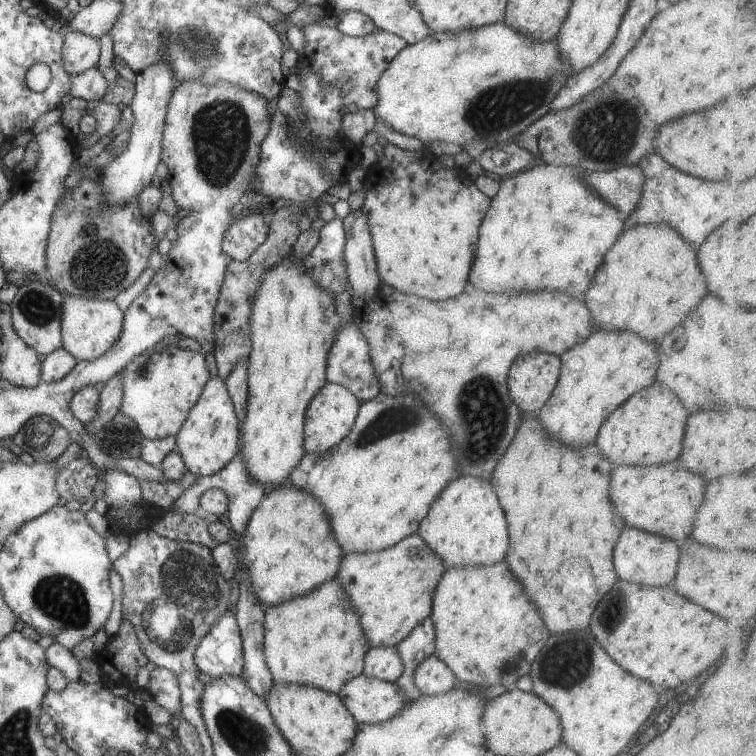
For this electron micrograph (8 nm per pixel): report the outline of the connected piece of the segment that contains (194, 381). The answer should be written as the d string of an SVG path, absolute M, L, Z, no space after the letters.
M173 345L158 352L141 353L125 364L119 374L123 374L123 398L119 410L135 422L142 437L150 440L175 437L199 399L203 386L210 380L204 353Z

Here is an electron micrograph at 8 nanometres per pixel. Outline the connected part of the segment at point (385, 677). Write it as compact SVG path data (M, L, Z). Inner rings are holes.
M370 647L364 655L362 674L367 678L395 683L401 672L403 666L395 647Z

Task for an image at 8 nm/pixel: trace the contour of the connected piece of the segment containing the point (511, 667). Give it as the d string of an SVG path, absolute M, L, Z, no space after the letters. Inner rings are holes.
M503 560L497 562L497 564L493 564L491 568L485 568L485 566L479 566L479 568L477 568L477 566L446 568L443 574L441 574L441 578L439 578L439 582L437 582L433 594L431 594L431 613L429 614L429 618L433 624L435 636L433 655L439 658L439 661L443 662L448 670L451 670L457 683L469 684L469 686L479 687L481 689L486 689L494 684L503 686L506 691L515 689L515 682L521 678L523 674L529 672L529 666L531 666L533 658L539 654L539 650L543 648L543 644L545 644L545 640L547 640L547 636L549 636L547 628L543 626L543 622L541 622L541 618L539 618L539 614L537 614L537 610L535 610L535 604L531 604L531 602L527 600L525 590L521 588L519 582L515 582L515 576L507 570L507 566L505 566Z

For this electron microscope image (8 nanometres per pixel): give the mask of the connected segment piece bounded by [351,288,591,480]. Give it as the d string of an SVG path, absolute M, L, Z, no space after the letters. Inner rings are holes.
M468 288L448 300L429 301L398 293L389 296L381 292L369 296L351 293L352 321L367 340L367 356L379 384L379 392L395 398L405 393L415 394L429 412L437 414L451 430L451 454L458 475L489 480L501 454L515 436L521 412L511 401L507 388L507 372L511 362L523 354L541 352L560 357L574 345L589 337L589 312L581 297L561 294L555 290L485 294Z

